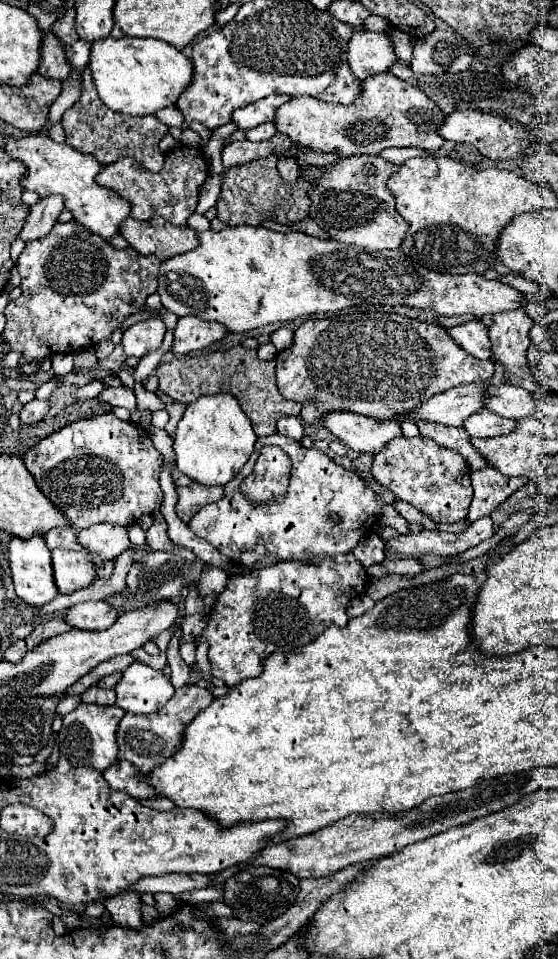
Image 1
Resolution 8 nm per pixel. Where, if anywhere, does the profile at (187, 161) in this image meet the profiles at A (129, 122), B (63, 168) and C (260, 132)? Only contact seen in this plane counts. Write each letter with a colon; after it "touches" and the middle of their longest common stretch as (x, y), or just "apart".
A: touches (139, 165)
B: touches (113, 191)
C: apart

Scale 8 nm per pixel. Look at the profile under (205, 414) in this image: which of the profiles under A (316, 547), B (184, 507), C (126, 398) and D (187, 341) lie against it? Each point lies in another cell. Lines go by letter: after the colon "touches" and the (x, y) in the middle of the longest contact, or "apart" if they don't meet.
A: touches (243, 464)
B: touches (206, 485)
C: apart
D: apart

